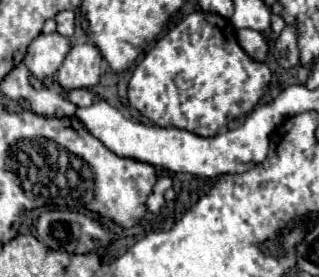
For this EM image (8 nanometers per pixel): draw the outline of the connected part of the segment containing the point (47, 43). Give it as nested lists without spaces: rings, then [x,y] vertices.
[[[58,32],[40,34],[30,42],[28,52],[24,56],[24,64],[28,66],[34,78],[44,80],[56,74],[68,50],[70,50],[70,40],[60,36]]]

